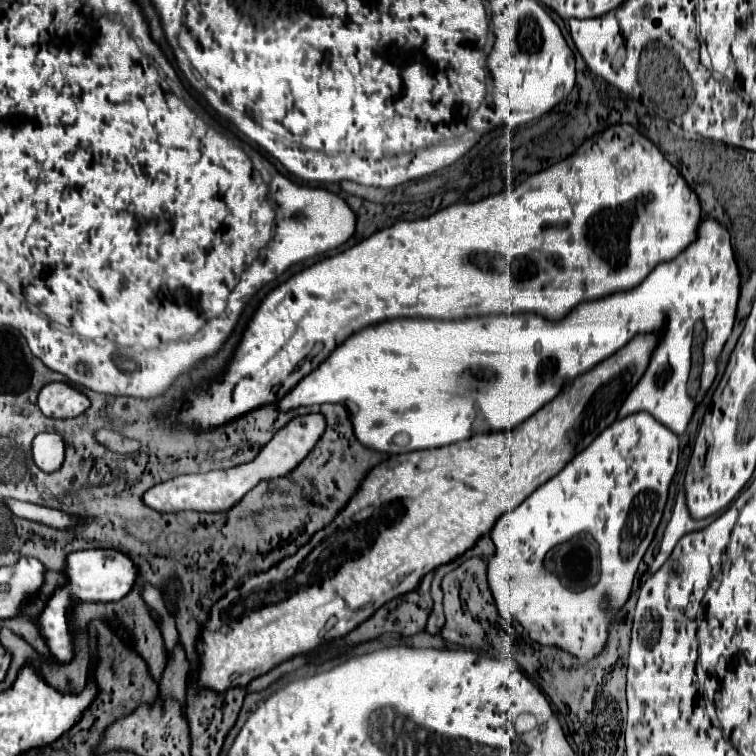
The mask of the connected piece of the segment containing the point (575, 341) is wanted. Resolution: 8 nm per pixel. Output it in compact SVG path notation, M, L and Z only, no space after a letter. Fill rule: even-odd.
M705 219L699 225L697 241L691 243L677 259L659 263L641 285L599 301L585 301L577 305L567 317L555 323L533 313L501 313L459 321L391 319L365 327L361 329L361 333L353 333L353 337L349 337L345 345L339 345L339 349L329 355L329 361L323 361L313 373L309 373L309 377L301 379L289 391L289 395L283 397L279 409L287 411L301 405L351 401L357 405L357 417L353 419L355 437L367 449L375 449L381 453L409 453L419 449L445 447L469 439L477 433L515 429L545 403L549 403L561 391L561 385L565 381L587 373L589 369L593 369L593 365L597 365L597 361L613 355L617 347L627 345L627 341L631 341L637 333L657 333L659 341L653 349L649 369L645 369L645 377L641 377L635 391L627 397L625 405L621 405L621 413L617 413L617 417L621 419L631 413L647 411L673 433L683 435L695 413L695 407L703 401L705 393L715 381L717 359L733 331L739 287L741 273L733 255L729 231L717 219ZM697 319L703 319L703 323L707 323L707 339L701 387L697 397L693 399L687 395L687 377L691 333Z

